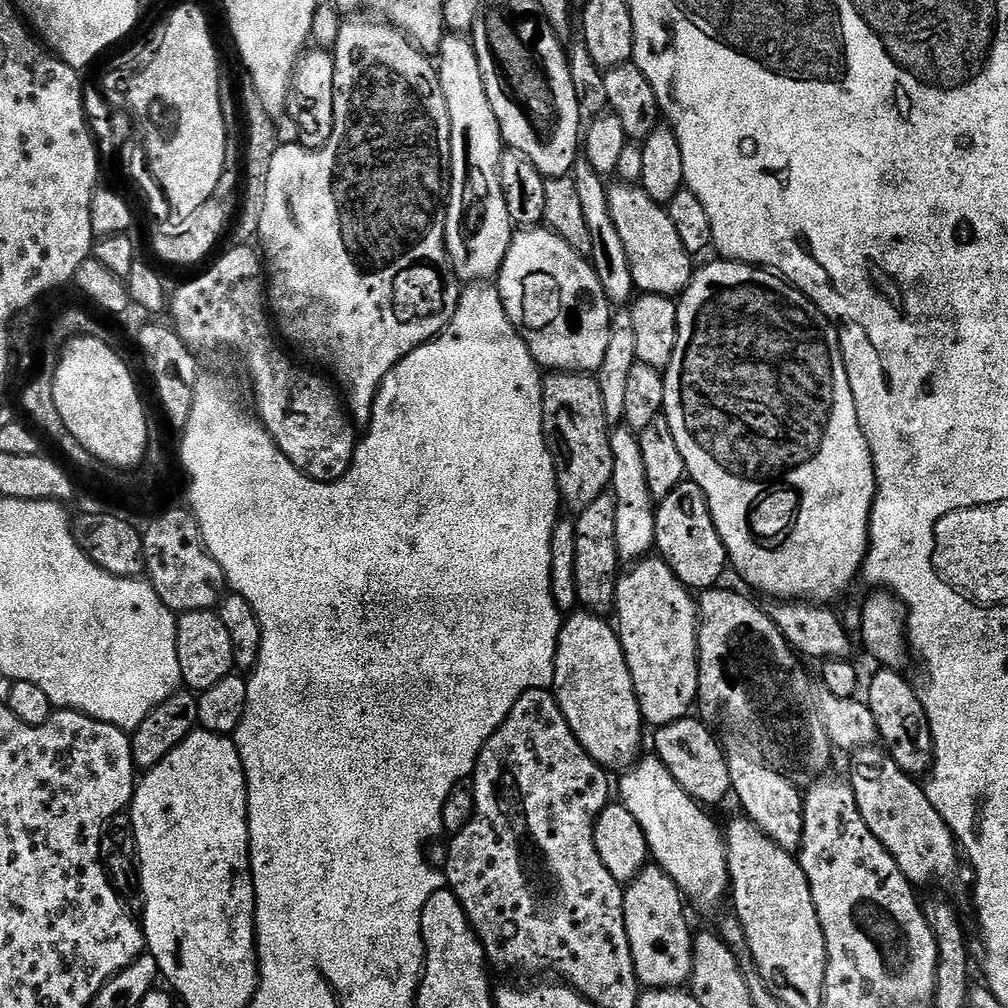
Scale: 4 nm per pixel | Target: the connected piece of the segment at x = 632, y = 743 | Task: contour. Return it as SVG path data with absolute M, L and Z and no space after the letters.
M576 610L561 623L554 695L570 730L574 730L574 738L578 738L586 754L605 770L624 770L641 755L640 739L644 736L646 721L640 713L620 633L604 619L594 612Z

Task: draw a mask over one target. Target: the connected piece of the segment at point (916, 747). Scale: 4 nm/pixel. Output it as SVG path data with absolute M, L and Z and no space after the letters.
M883 666L875 670L877 672L873 674L872 681L866 684L866 703L878 726L879 743L903 772L913 778L923 777L932 764L932 735L920 693L915 687L912 689L903 671Z

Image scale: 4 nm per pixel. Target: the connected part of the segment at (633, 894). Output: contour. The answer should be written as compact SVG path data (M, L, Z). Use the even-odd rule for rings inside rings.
M645 866L624 888L624 921L630 938L630 954L634 958L636 976L645 989L679 988L691 981L694 928L684 917L684 907L686 901L680 894L679 886L659 866Z

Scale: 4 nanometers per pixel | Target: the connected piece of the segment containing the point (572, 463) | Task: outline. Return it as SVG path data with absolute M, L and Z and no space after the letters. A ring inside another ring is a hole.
M552 370L543 377L544 441L554 458L560 499L573 510L586 507L609 487L614 470L610 454L610 421L602 406L600 381L586 372Z

